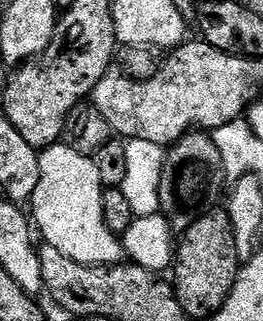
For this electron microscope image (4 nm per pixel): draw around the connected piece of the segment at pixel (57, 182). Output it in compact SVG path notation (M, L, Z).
M58 141L40 152L39 169L39 187L33 194L31 208L40 238L42 235L48 246L59 249L59 253L68 259L79 261L87 267L120 264L123 259L123 243L105 223L105 191L99 181L99 169L95 169L92 158L83 153L75 153L75 149Z

